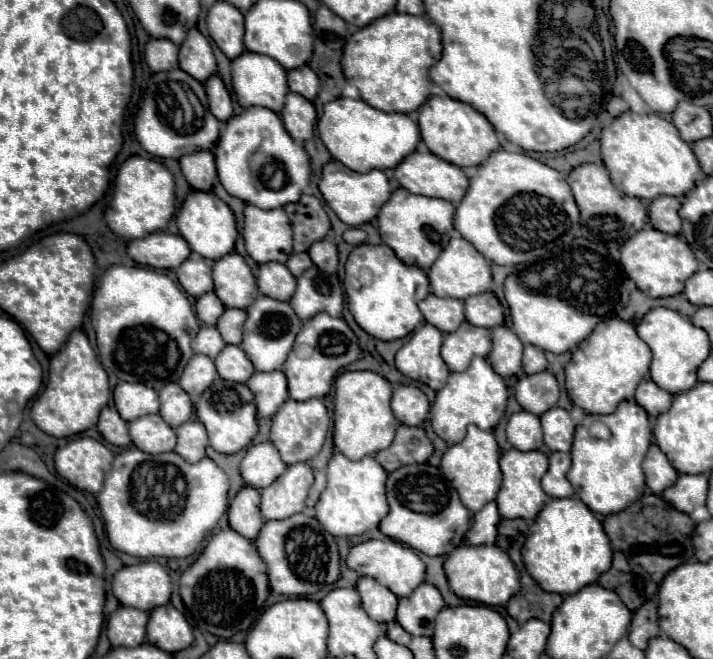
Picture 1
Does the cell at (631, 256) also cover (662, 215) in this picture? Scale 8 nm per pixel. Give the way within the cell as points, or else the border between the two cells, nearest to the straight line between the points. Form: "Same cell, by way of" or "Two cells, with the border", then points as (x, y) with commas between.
Two cells, with the border (648, 225), (653, 226), (653, 228), (658, 229), (658, 231), (669, 233), (670, 235), (681, 234)

